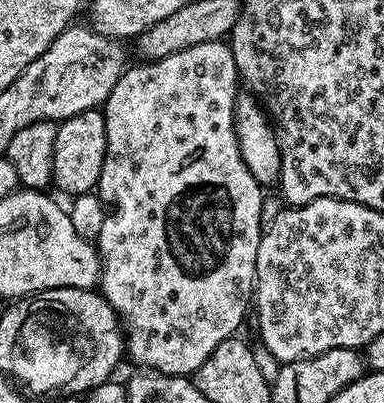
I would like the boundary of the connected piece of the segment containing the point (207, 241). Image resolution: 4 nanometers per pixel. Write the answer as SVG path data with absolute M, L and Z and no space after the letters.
M224 40L212 41L211 43L199 43L195 47L187 47L183 51L175 51L175 55L167 55L158 61L145 61L144 63L137 64L141 65L130 64L128 68L126 68L120 79L115 83L111 95L107 98L103 106L105 126L107 127L107 151L105 152L103 171L101 172L101 178L97 184L96 192L99 194L101 202L104 203L107 212L103 219L103 231L99 231L99 235L95 242L97 252L101 254L99 292L102 297L107 299L107 303L111 303L111 307L117 312L117 316L121 318L127 353L128 356L133 356L133 361L137 364L137 367L145 371L166 373L169 377L189 377L190 375L196 374L197 368L209 358L211 351L215 351L215 347L219 347L219 343L223 343L228 337L234 336L234 334L238 332L237 328L245 321L245 312L247 312L248 309L250 312L251 302L253 301L253 291L257 280L255 263L257 262L257 252L259 251L259 243L261 242L261 234L263 232L263 221L261 225L261 192L263 192L263 186L261 182L255 179L255 175L251 175L251 171L247 169L247 163L243 161L243 155L239 151L237 132L235 131L235 115L233 114L235 111L235 103L239 96L239 78L237 76L237 68L235 67L235 55Z

